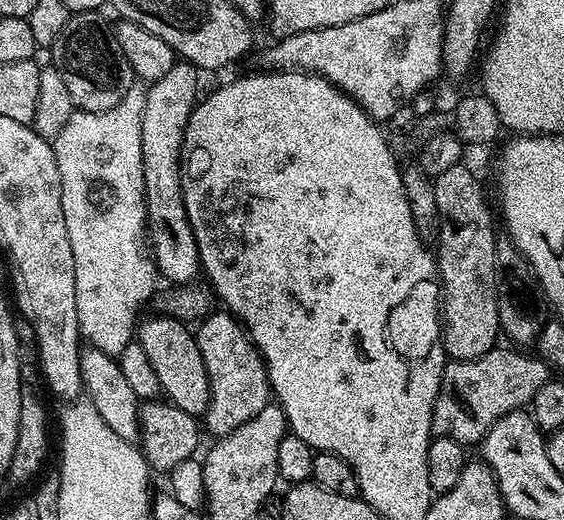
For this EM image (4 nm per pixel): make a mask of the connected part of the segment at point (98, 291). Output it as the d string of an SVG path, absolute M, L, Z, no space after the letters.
M135 84L116 104L116 108L108 108L104 112L88 112L75 109L74 114L68 118L68 124L64 124L63 131L52 140L54 155L56 156L56 168L60 168L60 204L64 208L64 224L68 224L68 244L72 244L72 260L76 268L76 312L78 313L78 328L81 337L89 345L100 348L100 352L117 356L128 348L130 342L135 341L136 327L139 325L138 309L153 296L157 295L160 275L155 266L153 257L148 249L148 242L144 235L146 229L146 197L144 196L144 168L142 167L142 153L140 152L140 124L144 120L144 104L146 103L146 86Z

